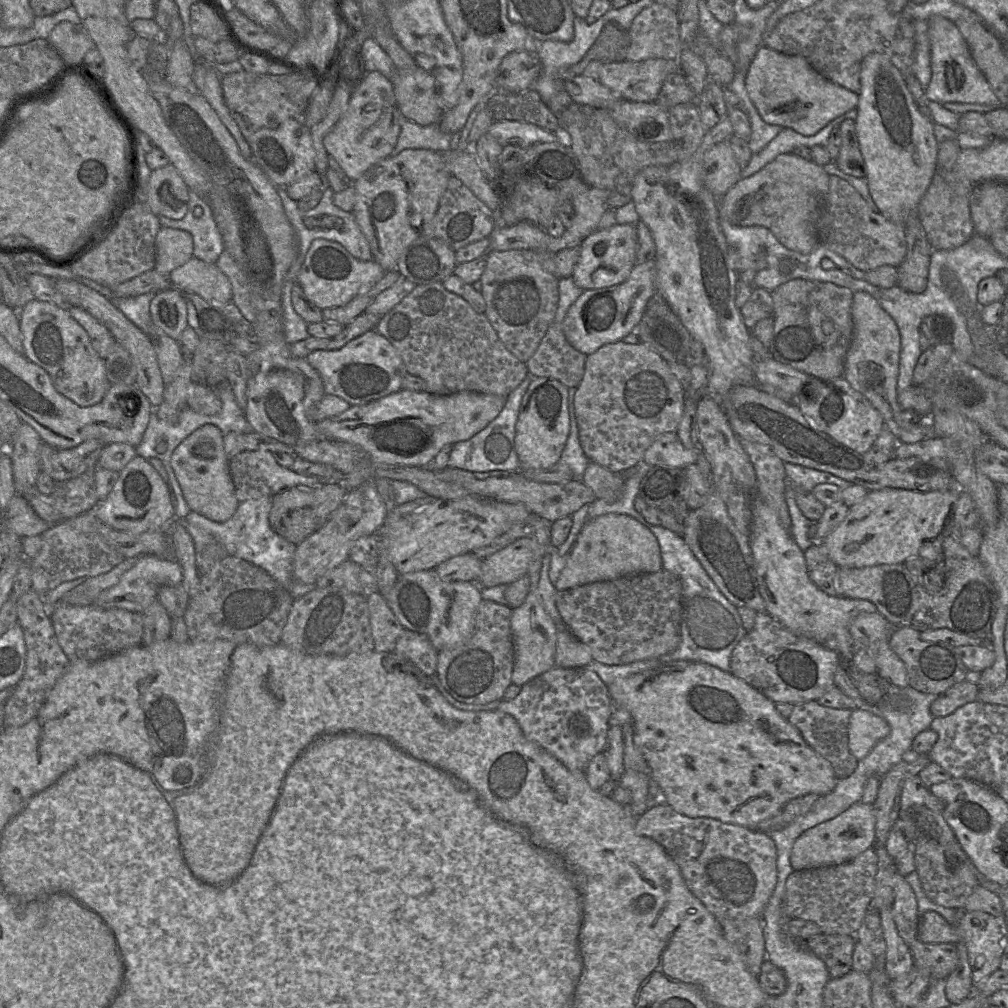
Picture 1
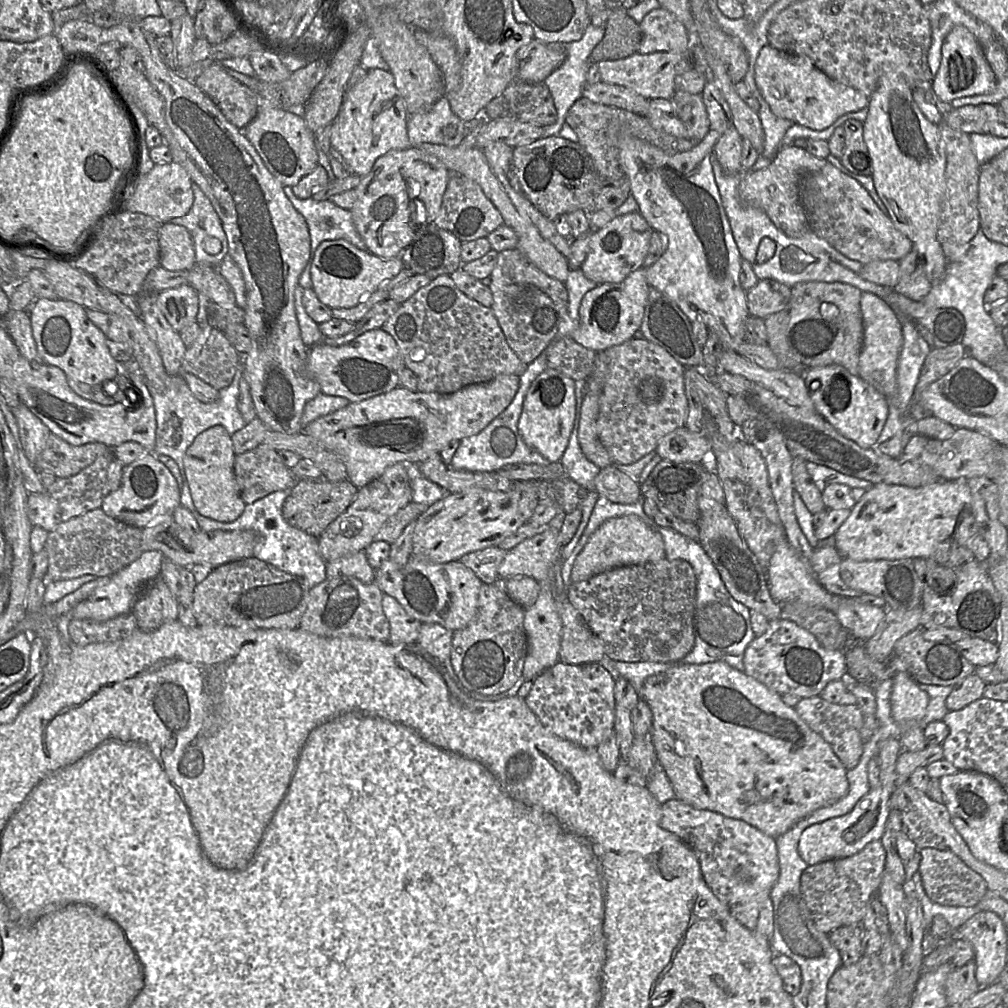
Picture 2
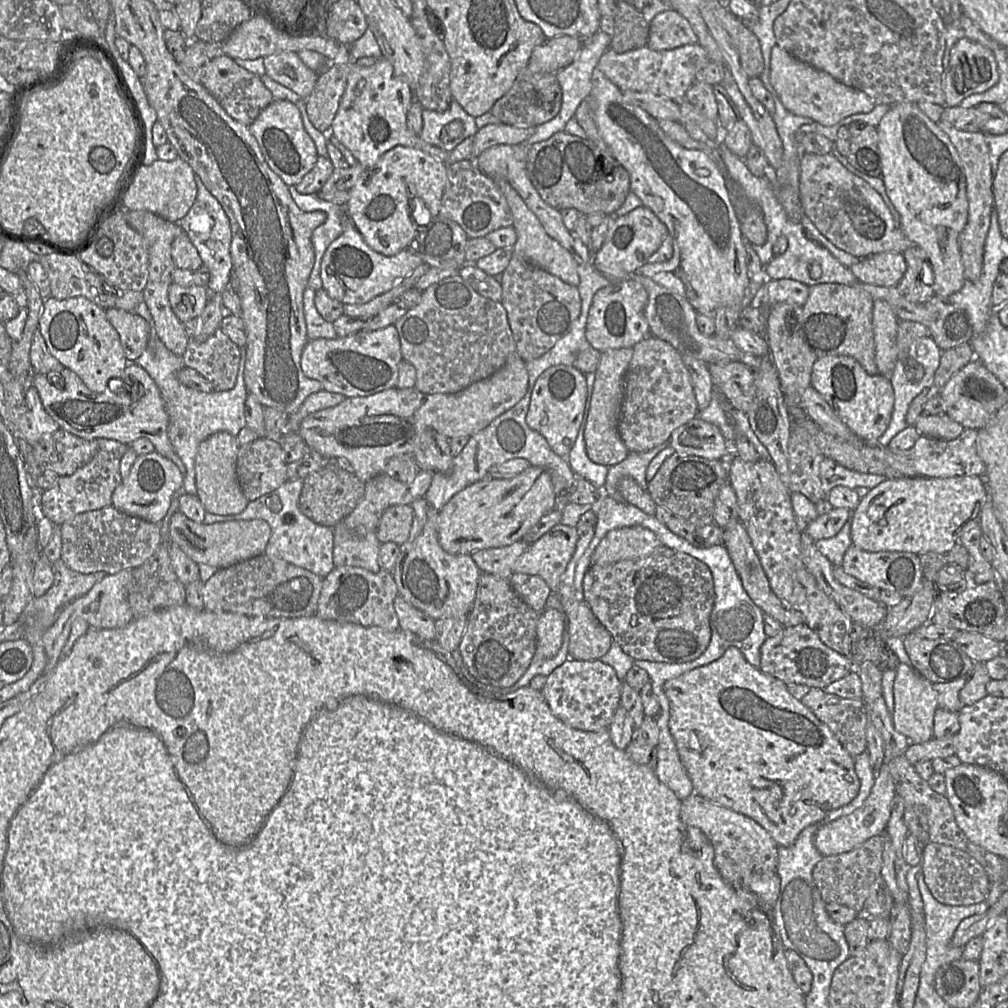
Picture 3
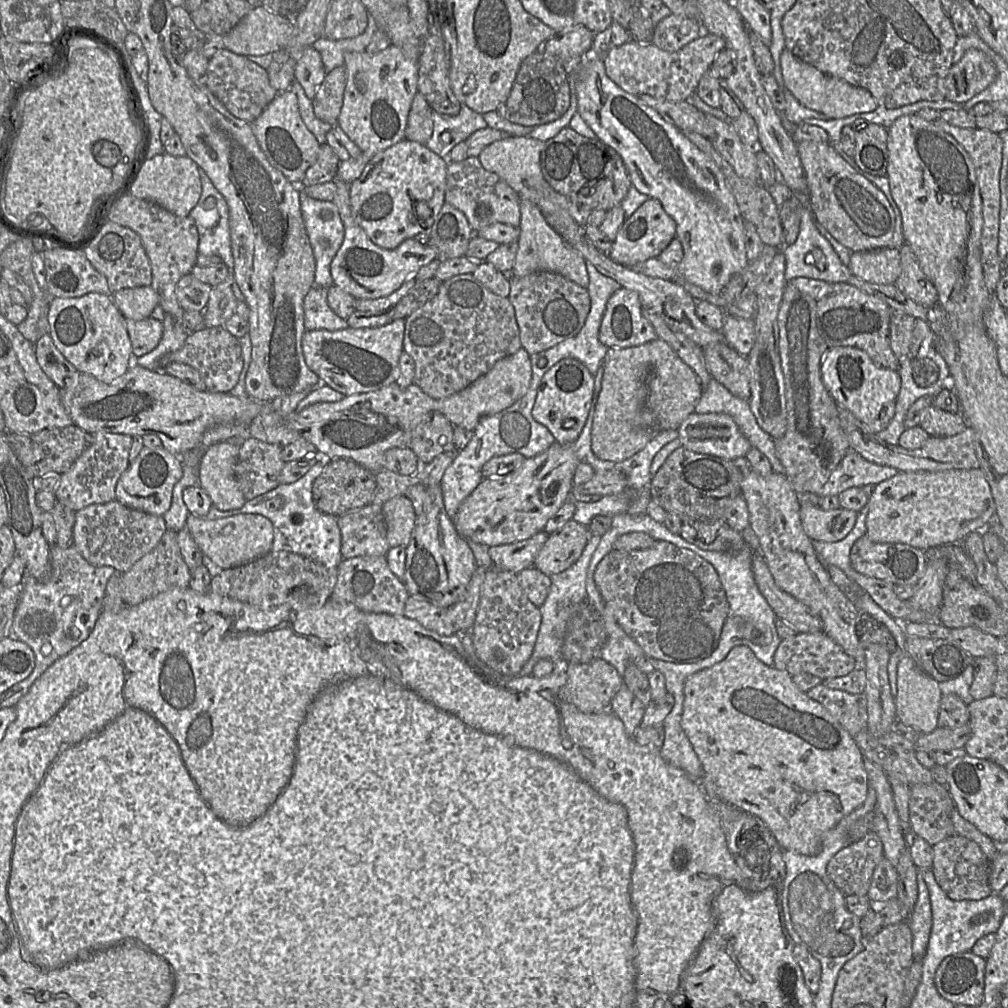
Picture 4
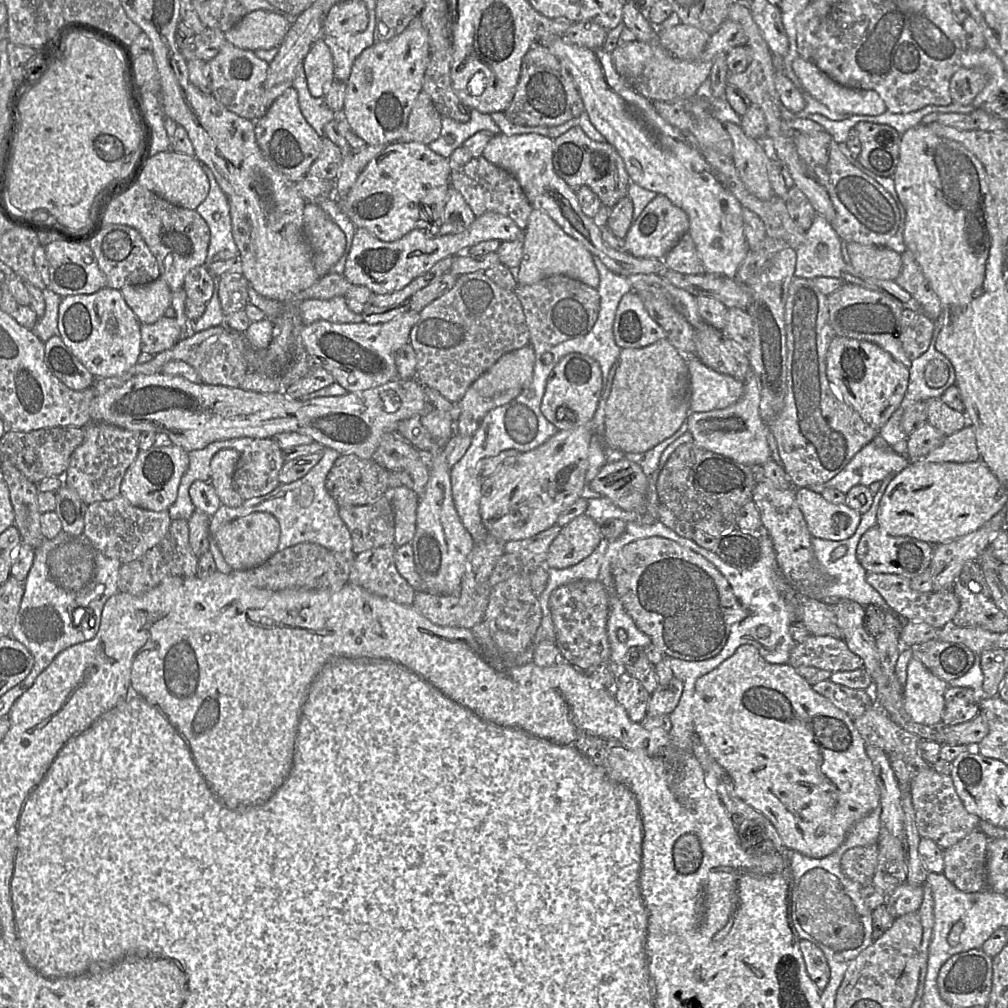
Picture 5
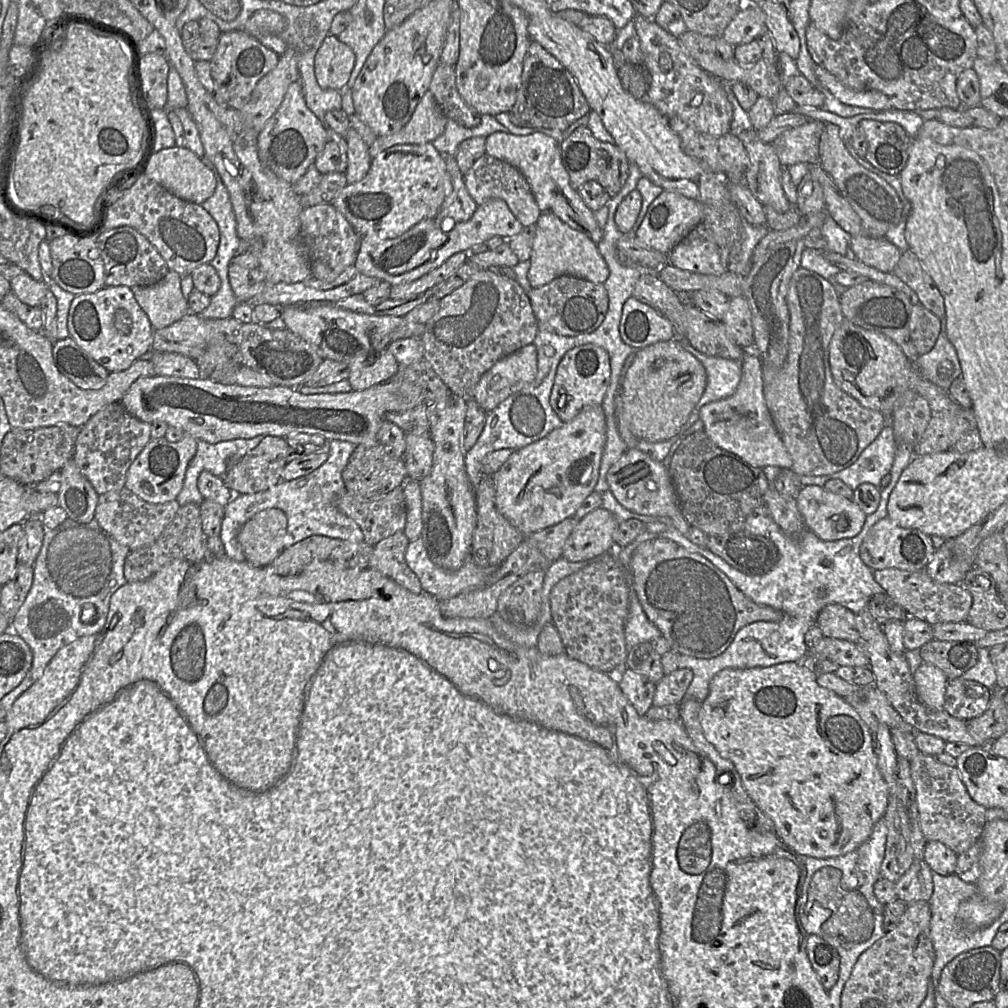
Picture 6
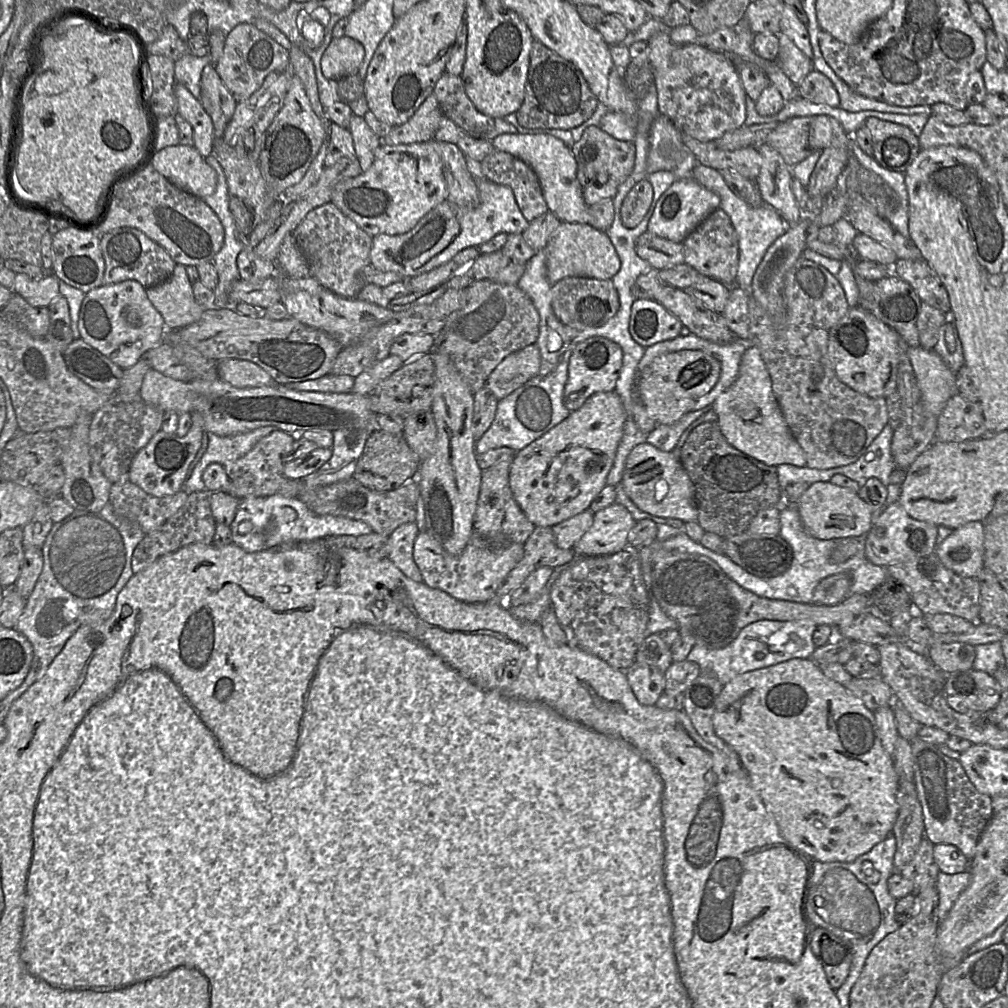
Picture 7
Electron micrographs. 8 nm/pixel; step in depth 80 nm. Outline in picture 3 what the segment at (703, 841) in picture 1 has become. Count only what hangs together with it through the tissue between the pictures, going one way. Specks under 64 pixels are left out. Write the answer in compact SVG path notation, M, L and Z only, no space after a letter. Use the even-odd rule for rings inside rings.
M693 794L681 800L680 817L687 827L700 829L714 849L714 865L722 878L739 887L748 885L753 874L775 871L778 868L778 845L753 819Z

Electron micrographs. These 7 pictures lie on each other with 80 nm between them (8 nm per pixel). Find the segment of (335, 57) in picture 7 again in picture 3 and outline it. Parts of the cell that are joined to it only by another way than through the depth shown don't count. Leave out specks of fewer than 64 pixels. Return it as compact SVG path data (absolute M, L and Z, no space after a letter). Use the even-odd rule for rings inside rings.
M284 51L264 57L265 74L282 86L297 93L302 98L308 98L313 92L319 74L310 69L298 56L298 52Z

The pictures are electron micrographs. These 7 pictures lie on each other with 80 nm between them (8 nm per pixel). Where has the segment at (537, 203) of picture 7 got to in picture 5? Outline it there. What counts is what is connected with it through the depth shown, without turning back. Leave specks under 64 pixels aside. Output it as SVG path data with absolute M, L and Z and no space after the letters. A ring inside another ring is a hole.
M482 155L472 158L463 166L453 167L450 173L450 187L463 196L475 217L486 212L499 213L511 218L521 230L526 229L534 208L529 203L518 180L510 172L487 161Z

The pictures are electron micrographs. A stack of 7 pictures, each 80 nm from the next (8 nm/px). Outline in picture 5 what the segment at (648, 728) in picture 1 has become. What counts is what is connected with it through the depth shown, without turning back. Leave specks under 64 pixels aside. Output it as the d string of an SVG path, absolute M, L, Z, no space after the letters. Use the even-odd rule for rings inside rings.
M740 646L730 658L696 680L692 714L695 734L709 755L730 775L737 796L772 823L787 850L796 851L810 858L826 857L843 844L855 824L880 806L880 789L873 764L867 755L867 746L856 729L854 720L827 698L815 692L794 667L788 664L767 663L753 646Z

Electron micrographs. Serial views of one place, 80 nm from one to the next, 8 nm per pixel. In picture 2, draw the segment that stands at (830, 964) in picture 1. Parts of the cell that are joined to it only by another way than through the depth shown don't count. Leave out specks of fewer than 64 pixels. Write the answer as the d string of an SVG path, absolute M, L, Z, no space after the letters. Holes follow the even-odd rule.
M860 924L841 926L828 933L832 945L840 953L842 965L852 965L861 958L863 927Z

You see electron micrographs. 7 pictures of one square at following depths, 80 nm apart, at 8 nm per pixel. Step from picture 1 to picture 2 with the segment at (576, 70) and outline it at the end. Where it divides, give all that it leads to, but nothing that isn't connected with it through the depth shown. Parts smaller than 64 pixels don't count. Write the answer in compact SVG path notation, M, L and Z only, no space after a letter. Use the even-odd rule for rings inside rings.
M617 5L610 11L603 38L592 50L589 64L629 57L638 51L641 38L639 23L627 14L626 8Z

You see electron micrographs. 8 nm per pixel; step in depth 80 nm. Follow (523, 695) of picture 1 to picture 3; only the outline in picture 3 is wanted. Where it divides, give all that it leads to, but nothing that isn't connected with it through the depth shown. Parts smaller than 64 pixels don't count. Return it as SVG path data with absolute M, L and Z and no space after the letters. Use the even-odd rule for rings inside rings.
M568 658L548 676L541 692L553 715L566 725L588 732L598 732L610 726L620 705L622 681L608 664L597 660Z

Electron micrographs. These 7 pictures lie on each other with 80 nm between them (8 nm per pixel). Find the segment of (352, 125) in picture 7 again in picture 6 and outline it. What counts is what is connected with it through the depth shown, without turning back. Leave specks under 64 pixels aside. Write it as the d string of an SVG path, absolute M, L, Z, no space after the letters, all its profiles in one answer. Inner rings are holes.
M349 127L346 134L346 141L347 167L345 175L347 184L353 184L365 176L372 158L369 154L369 146L355 129Z

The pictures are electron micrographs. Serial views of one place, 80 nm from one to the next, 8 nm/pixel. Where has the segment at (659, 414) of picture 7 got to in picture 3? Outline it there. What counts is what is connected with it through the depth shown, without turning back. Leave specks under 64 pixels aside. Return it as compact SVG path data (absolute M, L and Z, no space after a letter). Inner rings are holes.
M633 347L601 352L599 365L595 371L593 391L590 400L586 402L583 417L585 420L587 418L584 430L586 452L589 459L596 464L610 467L629 455L619 435L618 424L624 396L624 377L632 356Z

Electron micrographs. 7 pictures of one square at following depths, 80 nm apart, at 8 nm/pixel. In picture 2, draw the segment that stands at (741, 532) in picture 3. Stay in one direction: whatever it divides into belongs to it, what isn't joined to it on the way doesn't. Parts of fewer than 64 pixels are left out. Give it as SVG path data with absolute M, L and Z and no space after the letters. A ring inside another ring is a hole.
M727 508L716 510L711 515L701 514L696 524L699 529L698 542L713 562L730 595L750 610L765 615L769 620L784 619L781 604L774 601L769 593L765 570L740 535Z

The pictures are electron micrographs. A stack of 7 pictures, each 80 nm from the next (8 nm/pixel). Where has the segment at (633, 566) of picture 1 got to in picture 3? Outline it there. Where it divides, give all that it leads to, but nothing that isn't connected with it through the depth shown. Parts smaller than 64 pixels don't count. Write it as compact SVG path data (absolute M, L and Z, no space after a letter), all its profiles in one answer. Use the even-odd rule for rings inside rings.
M623 527L609 531L596 547L591 565L604 566L622 560L637 560L652 554L661 541L651 530Z

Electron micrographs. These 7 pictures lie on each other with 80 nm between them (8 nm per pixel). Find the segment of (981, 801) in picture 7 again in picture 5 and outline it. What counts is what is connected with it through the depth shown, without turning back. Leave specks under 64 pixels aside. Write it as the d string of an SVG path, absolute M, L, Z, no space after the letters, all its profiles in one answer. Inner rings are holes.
M933 766L915 774L911 783L911 795L920 836L933 840L943 850L953 846L979 826L981 819L965 809L951 776L936 772Z

